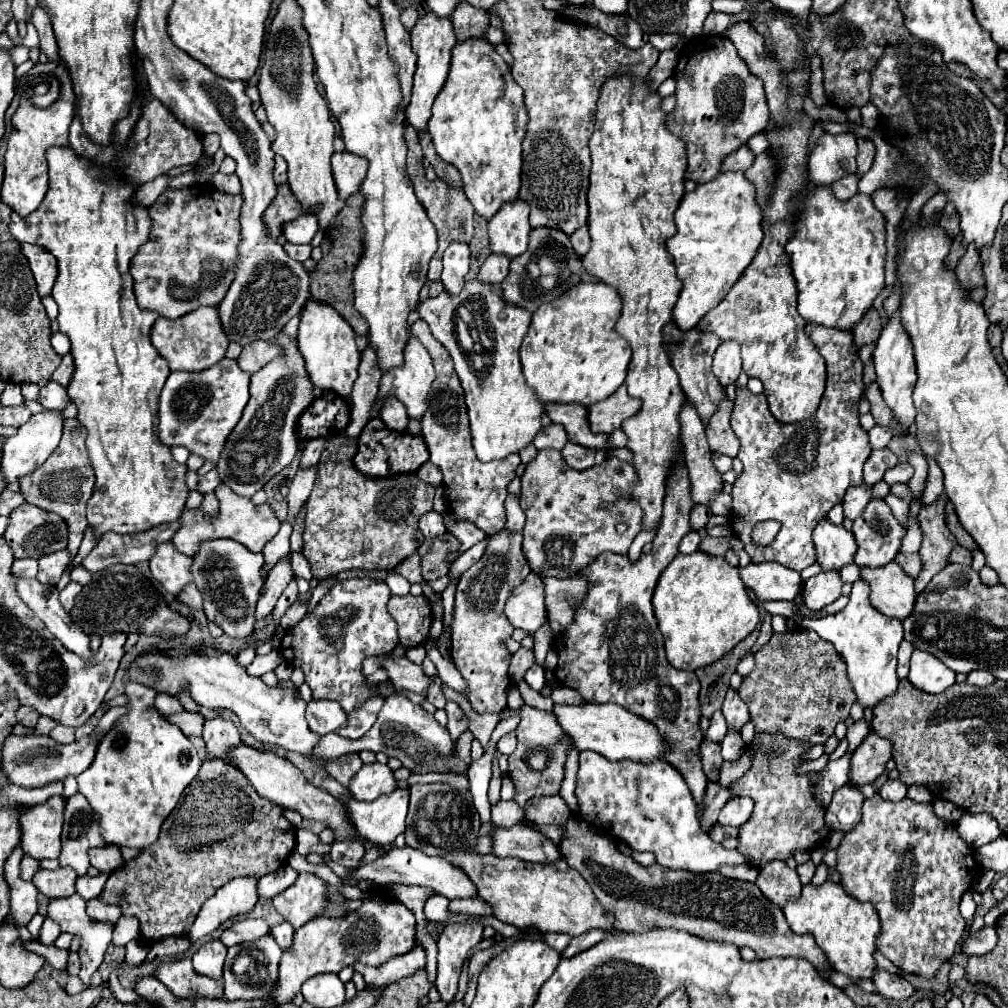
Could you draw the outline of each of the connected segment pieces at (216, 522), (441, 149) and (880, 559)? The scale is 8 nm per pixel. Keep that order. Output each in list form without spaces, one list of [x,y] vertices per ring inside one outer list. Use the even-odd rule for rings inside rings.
[[[217,486],[215,490],[219,502],[221,502],[221,510],[217,518],[205,518],[203,514],[197,514],[195,510],[185,508],[183,516],[181,516],[181,530],[173,536],[173,544],[177,546],[177,550],[181,550],[187,556],[193,556],[197,552],[197,546],[203,540],[213,540],[213,538],[231,538],[241,542],[243,546],[247,546],[251,552],[263,552],[263,546],[279,532],[281,522],[277,520],[275,512],[269,508],[269,504],[261,504],[255,506],[249,498],[245,496],[237,496],[233,490],[229,490],[227,486]]]
[[[475,40],[473,42],[459,42],[453,48],[451,58],[451,70],[447,76],[445,86],[437,94],[433,102],[433,116],[429,120],[429,134],[433,140],[433,146],[437,154],[455,166],[461,174],[463,190],[469,202],[473,204],[475,212],[483,216],[485,220],[493,218],[497,210],[507,204],[515,202],[521,188],[521,142],[525,136],[525,104],[523,104],[523,90],[517,86],[517,82],[511,76],[509,66],[505,60],[495,52],[495,46],[487,40]]]
[[[871,500],[863,514],[853,522],[853,534],[859,546],[855,564],[877,568],[895,558],[905,530],[895,520],[885,500]]]

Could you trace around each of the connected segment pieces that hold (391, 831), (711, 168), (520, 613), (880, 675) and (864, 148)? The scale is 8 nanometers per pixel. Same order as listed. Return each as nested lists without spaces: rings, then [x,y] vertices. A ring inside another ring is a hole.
[[[401,788],[365,804],[351,798],[347,802],[347,818],[367,844],[393,846],[395,838],[407,828],[407,804],[409,790]]]
[[[699,36],[689,40],[681,50],[673,78],[677,80],[677,104],[665,122],[685,142],[685,178],[703,184],[721,172],[721,162],[727,154],[767,128],[771,114],[763,82],[749,72],[733,42],[725,36]]]
[[[531,572],[517,588],[513,588],[511,596],[507,598],[505,616],[513,628],[535,634],[541,628],[545,614],[543,582],[537,574]]]
[[[855,582],[849,604],[837,612],[823,618],[803,620],[803,628],[815,630],[821,638],[831,642],[835,650],[841,654],[841,658],[847,664],[847,678],[851,682],[851,688],[857,696],[857,702],[863,708],[875,708],[879,702],[883,702],[887,696],[893,696],[897,690],[897,650],[903,642],[903,630],[901,622],[897,618],[883,616],[879,610],[875,610],[869,602],[869,586],[865,582]]]
[[[857,138],[857,146],[859,146],[859,152],[857,152],[857,174],[863,176],[873,166],[873,160],[875,160],[875,144],[871,140]]]

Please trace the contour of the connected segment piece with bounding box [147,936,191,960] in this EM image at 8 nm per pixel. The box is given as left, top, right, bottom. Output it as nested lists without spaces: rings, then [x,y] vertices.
[[[169,936],[165,940],[159,940],[153,944],[153,948],[149,950],[149,956],[147,960],[153,960],[153,958],[161,958],[161,956],[171,956],[171,954],[179,954],[179,952],[185,952],[189,948],[189,940],[185,936],[181,938],[175,938],[175,936]]]

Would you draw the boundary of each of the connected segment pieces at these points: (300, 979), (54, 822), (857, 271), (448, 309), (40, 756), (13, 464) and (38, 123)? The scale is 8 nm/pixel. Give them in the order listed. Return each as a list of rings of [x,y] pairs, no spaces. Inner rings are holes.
[[[373,890],[363,898],[363,904],[355,912],[349,912],[343,918],[315,916],[295,932],[293,946],[285,950],[281,958],[281,978],[277,982],[277,990],[273,990],[269,998],[275,1004],[291,1002],[307,978],[327,972],[339,972],[345,966],[353,966],[355,962],[381,966],[393,956],[411,952],[415,944],[413,912],[399,900],[391,900],[391,896],[383,894],[381,890]]]
[[[53,796],[47,802],[27,808],[21,816],[21,848],[35,860],[59,858],[65,798]]]
[[[827,186],[813,188],[807,196],[807,208],[797,220],[797,232],[787,244],[791,268],[799,290],[799,314],[805,322],[821,324],[839,330],[853,330],[857,322],[873,308],[873,300],[885,286],[885,218],[873,206],[871,196],[855,194],[849,200],[837,200]]]
[[[469,280],[465,284],[465,290],[459,296],[451,296],[443,292],[437,298],[427,298],[425,302],[419,302],[417,312],[431,326],[433,336],[449,350],[455,362],[455,372],[459,374],[461,386],[465,390],[465,402],[467,402],[469,420],[471,420],[473,450],[477,458],[481,462],[503,460],[509,454],[515,454],[523,450],[525,446],[529,446],[535,434],[541,430],[541,414],[545,412],[537,394],[529,390],[529,386],[525,384],[525,378],[521,372],[521,360],[519,360],[519,348],[529,328],[531,314],[527,310],[509,306],[501,298],[501,286],[485,286],[477,280]]]
[[[91,732],[89,736],[75,740],[71,744],[57,744],[53,738],[49,736],[11,736],[5,740],[3,746],[3,762],[1,766],[5,768],[11,784],[17,786],[25,786],[25,788],[37,788],[37,786],[45,786],[49,782],[55,780],[63,780],[69,774],[79,776],[83,770],[89,768],[89,764],[95,758],[97,746],[99,746],[99,736],[97,732]]]
[[[43,410],[39,414],[33,414],[29,418],[29,422],[25,422],[15,436],[7,438],[7,442],[3,446],[3,464],[1,464],[7,484],[17,482],[21,476],[33,472],[37,466],[41,466],[53,454],[53,450],[59,446],[61,434],[63,434],[63,414],[59,410]]]
[[[61,62],[35,64],[21,80],[21,106],[13,114],[13,132],[7,140],[5,152],[5,180],[1,188],[1,200],[9,204],[19,216],[29,216],[45,198],[49,178],[47,178],[47,160],[45,150],[49,146],[69,146],[69,126],[75,116],[75,94],[67,68]],[[53,82],[59,82],[59,98],[49,108],[37,108],[31,98],[37,94],[37,86],[45,84],[47,90]]]

